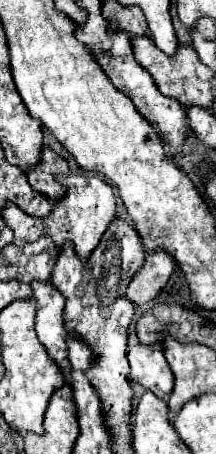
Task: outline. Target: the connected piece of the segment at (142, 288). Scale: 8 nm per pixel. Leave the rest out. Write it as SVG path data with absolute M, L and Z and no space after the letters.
M155 251L145 257L145 265L131 279L127 287L127 299L133 305L143 305L163 293L167 281L175 269L175 259L171 259L165 251Z

